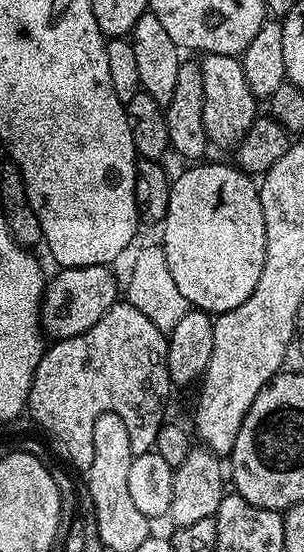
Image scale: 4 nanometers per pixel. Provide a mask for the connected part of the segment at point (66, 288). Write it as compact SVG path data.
M86 265L57 270L57 275L47 280L44 299L40 303L40 325L49 340L69 339L84 335L90 325L98 325L102 313L118 302L115 273L108 265Z

